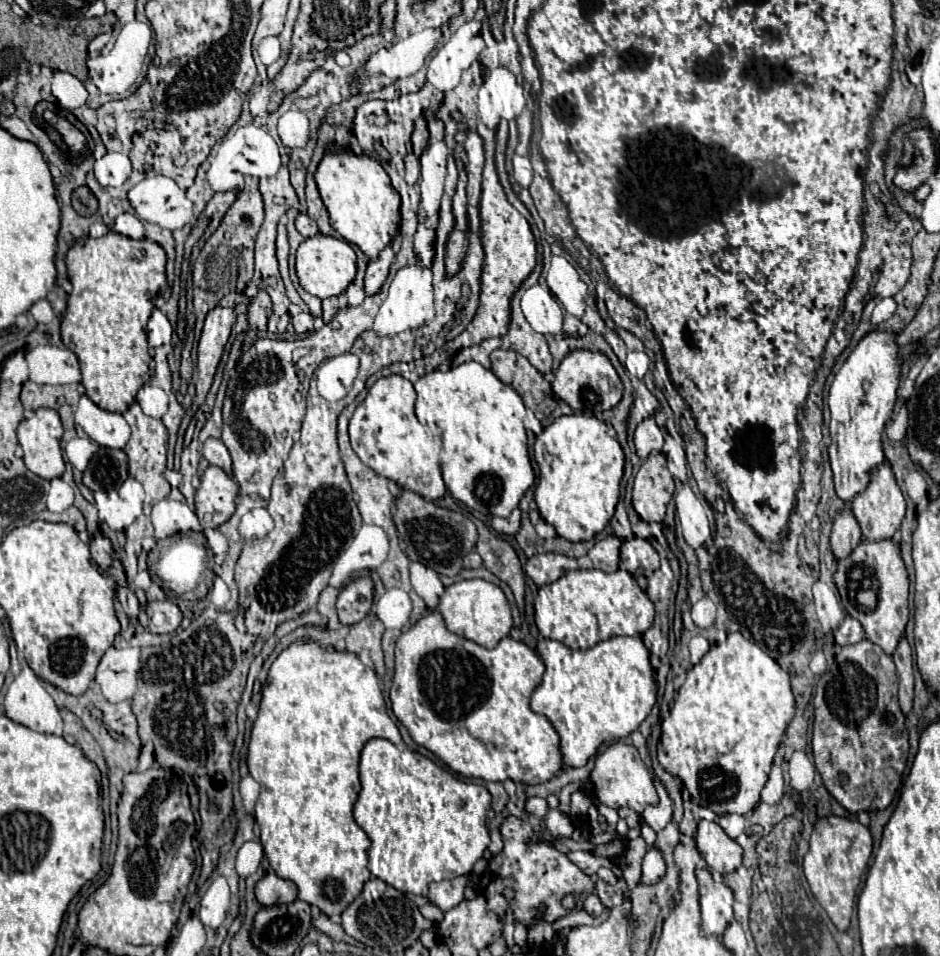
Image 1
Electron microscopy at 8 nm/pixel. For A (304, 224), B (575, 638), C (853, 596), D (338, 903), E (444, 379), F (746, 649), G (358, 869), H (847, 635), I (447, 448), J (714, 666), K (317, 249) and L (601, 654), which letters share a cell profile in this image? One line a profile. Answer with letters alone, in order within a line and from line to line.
A
B
C
D G
E I
F J
H
K
L

